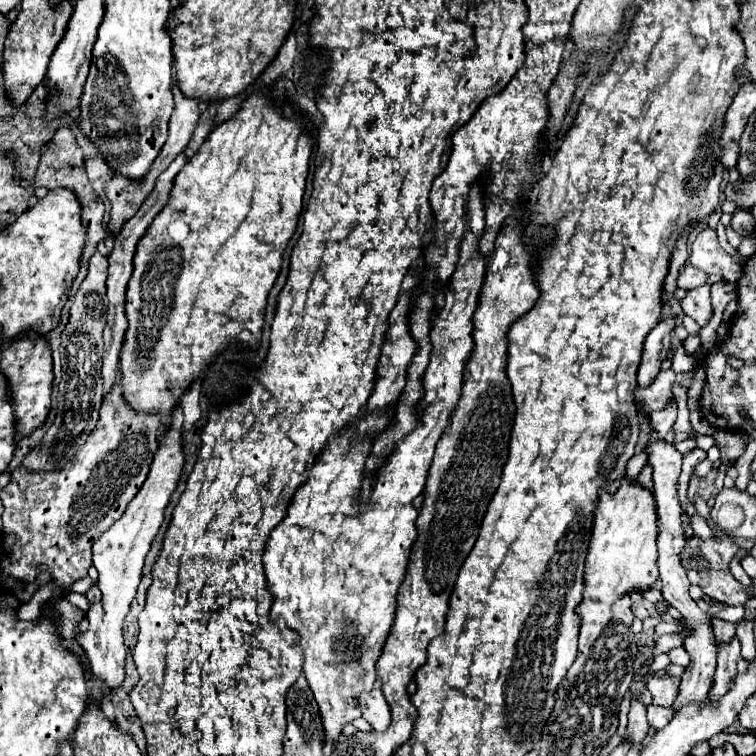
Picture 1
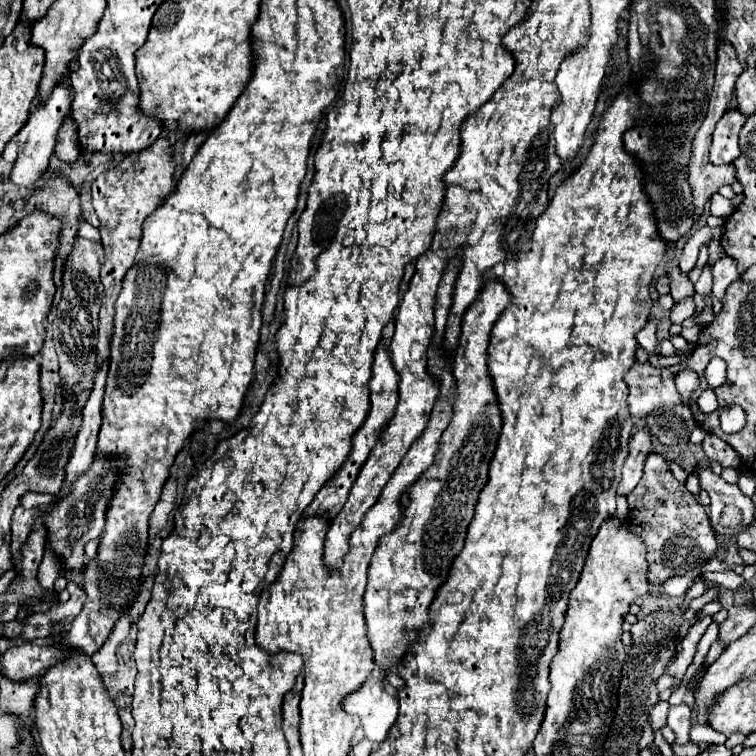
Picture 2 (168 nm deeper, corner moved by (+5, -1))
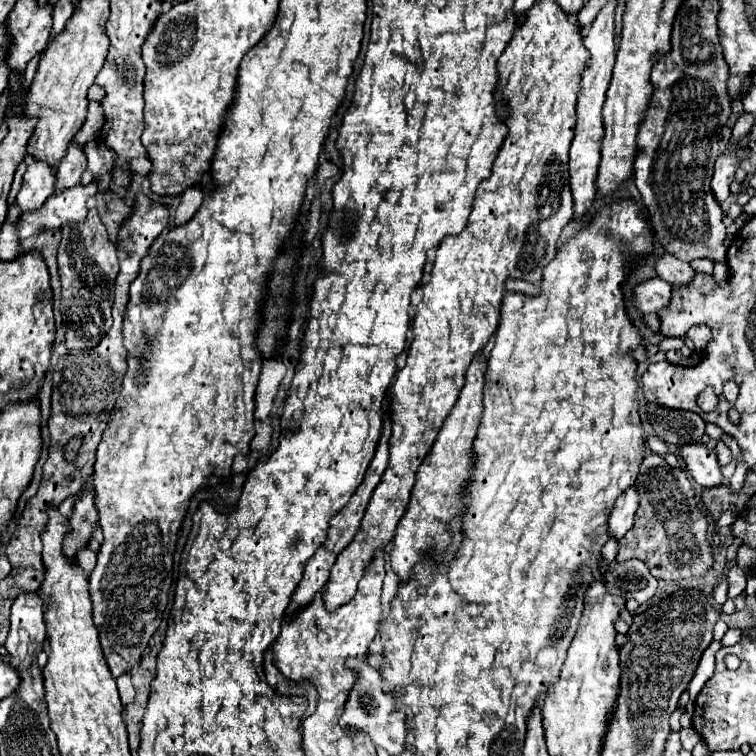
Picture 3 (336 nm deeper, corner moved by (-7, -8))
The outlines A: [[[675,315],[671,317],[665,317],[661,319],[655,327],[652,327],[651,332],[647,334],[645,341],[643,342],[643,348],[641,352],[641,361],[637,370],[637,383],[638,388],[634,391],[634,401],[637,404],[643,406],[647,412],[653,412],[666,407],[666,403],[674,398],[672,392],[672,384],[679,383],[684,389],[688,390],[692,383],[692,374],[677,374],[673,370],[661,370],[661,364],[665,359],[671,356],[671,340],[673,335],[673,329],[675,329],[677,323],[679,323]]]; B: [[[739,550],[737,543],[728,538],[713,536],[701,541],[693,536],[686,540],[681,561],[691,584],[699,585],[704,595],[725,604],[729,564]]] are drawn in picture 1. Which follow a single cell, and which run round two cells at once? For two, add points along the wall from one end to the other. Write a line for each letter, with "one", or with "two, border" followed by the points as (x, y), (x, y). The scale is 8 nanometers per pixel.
A: two, border (662, 370), (650, 384), (643, 389), (637, 388)
B: one

